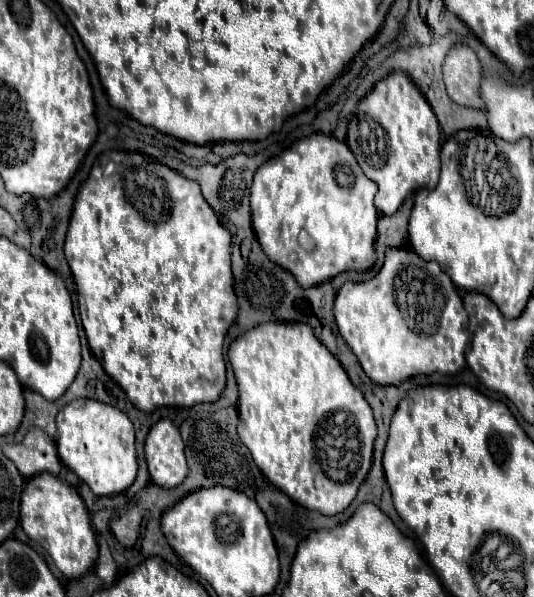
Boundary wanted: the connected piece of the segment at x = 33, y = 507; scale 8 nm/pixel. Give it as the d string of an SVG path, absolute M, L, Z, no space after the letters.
M41 472L27 482L21 494L21 528L31 540L39 542L47 550L53 564L65 576L79 578L93 568L97 556L97 538L95 532L91 532L87 508L77 490L63 484L57 476Z

